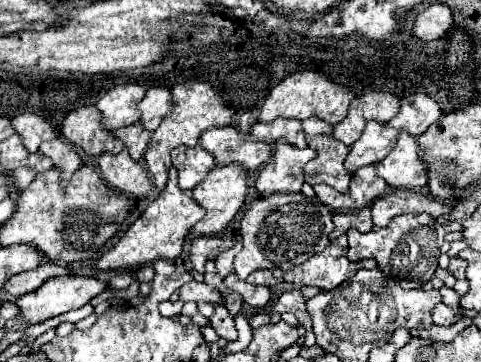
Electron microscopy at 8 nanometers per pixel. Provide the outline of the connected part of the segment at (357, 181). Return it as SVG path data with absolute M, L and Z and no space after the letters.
M369 165L355 171L349 183L349 191L345 195L337 193L333 187L327 185L313 185L313 189L319 201L325 203L327 207L337 211L351 211L351 209L363 209L371 205L375 199L379 199L385 193L387 183L383 183L383 179L377 177L375 165Z

